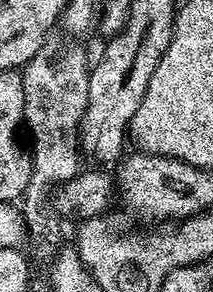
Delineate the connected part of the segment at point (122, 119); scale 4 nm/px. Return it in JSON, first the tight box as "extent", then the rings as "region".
{"extent":[78,35,172,165],"region":[[[152,35],[148,37],[146,45],[141,45],[138,51],[135,70],[130,73],[129,86],[125,91],[118,95],[110,95],[110,91],[118,91],[118,89],[110,89],[106,87],[106,81],[94,79],[94,91],[89,95],[89,107],[86,109],[79,125],[78,140],[79,148],[85,151],[96,161],[97,164],[108,165],[104,163],[117,162],[125,152],[126,132],[129,122],[133,119],[133,115],[141,104],[142,97],[145,95],[146,86],[149,85],[150,77],[154,75],[159,61],[162,59],[163,53],[169,48],[172,35]]]}

